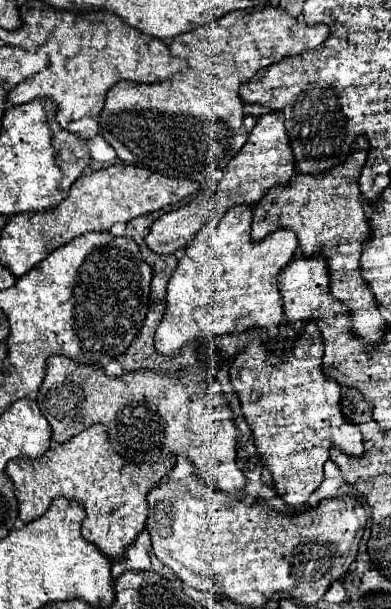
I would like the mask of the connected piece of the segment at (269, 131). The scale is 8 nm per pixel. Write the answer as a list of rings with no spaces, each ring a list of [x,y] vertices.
[[[271,111],[257,119],[257,125],[249,133],[243,151],[239,151],[239,155],[235,155],[235,159],[227,163],[227,167],[223,169],[223,179],[219,183],[219,189],[215,193],[197,195],[191,203],[175,211],[163,213],[151,225],[151,231],[145,237],[145,241],[155,253],[165,253],[165,255],[175,253],[177,249],[187,247],[187,243],[197,235],[201,225],[205,225],[211,215],[221,217],[233,205],[243,205],[243,203],[253,205],[275,183],[287,183],[293,173],[295,173],[295,157],[291,155],[291,145],[287,139],[287,131],[283,127],[283,115],[279,115],[279,111]]]

